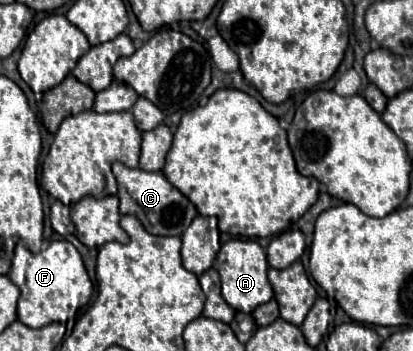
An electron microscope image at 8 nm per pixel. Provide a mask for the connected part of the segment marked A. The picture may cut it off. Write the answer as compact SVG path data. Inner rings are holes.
M231 239L221 245L217 259L213 263L213 269L217 269L221 277L221 289L223 289L223 299L231 303L235 311L241 313L253 313L255 307L269 303L273 299L273 289L267 281L267 257L259 243L247 241L247 239Z

